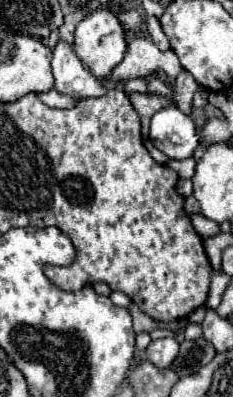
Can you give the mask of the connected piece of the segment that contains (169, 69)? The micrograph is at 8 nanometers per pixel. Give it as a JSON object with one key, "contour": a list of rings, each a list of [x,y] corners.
{"contour":[[[136,37],[132,45],[128,45],[128,51],[122,63],[104,81],[124,83],[128,79],[136,79],[136,77],[144,79],[154,73],[164,73],[174,79],[182,69],[174,51],[162,53],[152,41],[144,37]]]}

